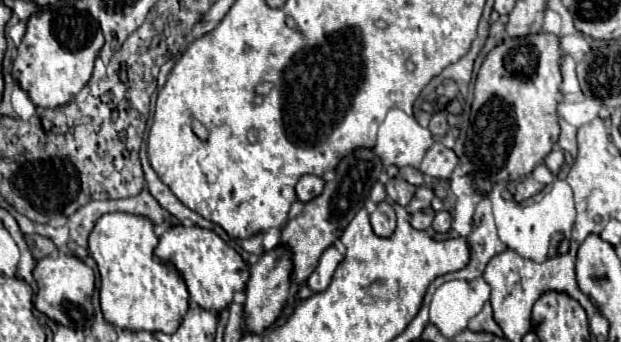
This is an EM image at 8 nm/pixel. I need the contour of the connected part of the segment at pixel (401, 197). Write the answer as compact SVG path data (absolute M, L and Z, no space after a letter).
M394 177L386 183L386 193L388 193L388 199L406 207L410 203L410 199L414 197L414 191L416 187L410 185L408 181L404 181L402 177Z

